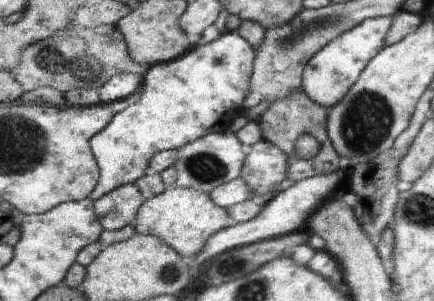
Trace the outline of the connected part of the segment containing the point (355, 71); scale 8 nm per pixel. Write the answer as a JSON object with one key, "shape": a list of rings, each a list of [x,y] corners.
{"shape":[[[391,16],[365,19],[349,32],[344,32],[335,40],[331,40],[304,66],[301,84],[303,92],[319,106],[333,108],[335,104],[339,104],[339,100],[343,100],[343,96],[349,92],[349,88],[355,84],[367,64],[386,46],[387,32],[392,22]]]}

